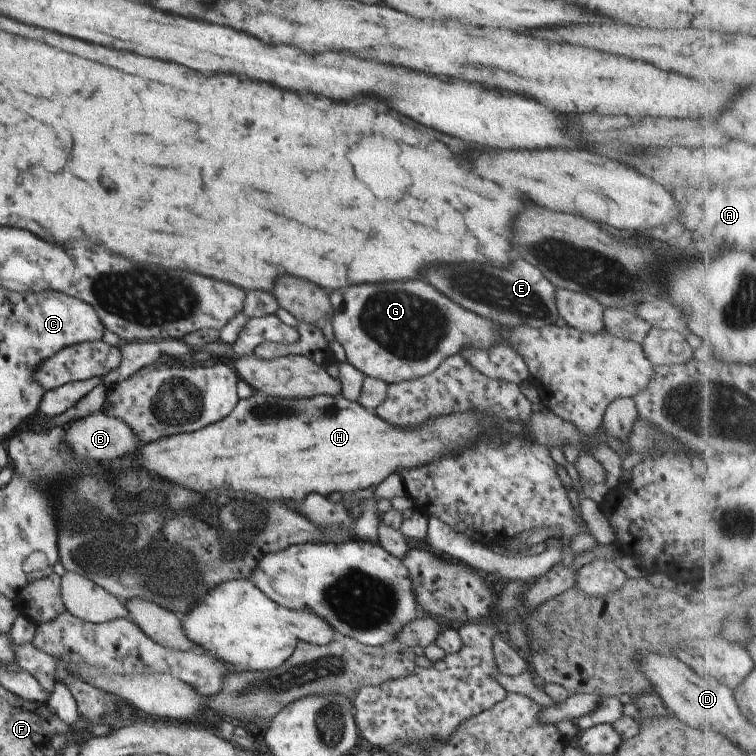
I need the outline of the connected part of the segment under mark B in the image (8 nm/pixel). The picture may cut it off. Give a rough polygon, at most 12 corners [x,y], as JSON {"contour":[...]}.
{"contour":[[103,412],[71,421],[63,443],[87,460],[111,462],[142,446]]}

